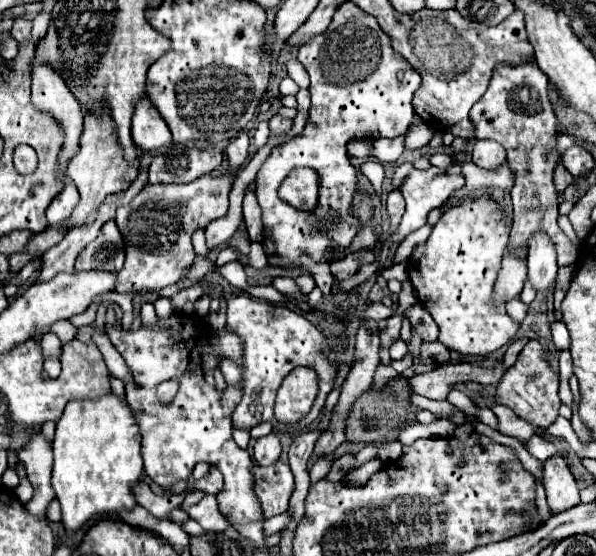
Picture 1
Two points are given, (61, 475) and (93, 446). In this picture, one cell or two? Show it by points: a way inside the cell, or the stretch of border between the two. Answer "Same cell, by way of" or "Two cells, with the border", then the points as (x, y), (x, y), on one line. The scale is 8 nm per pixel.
Same cell, by way of (78, 461)

